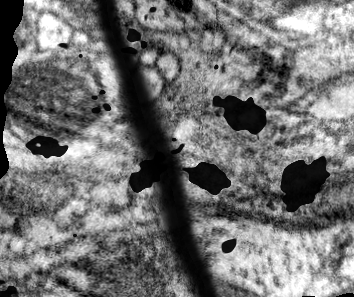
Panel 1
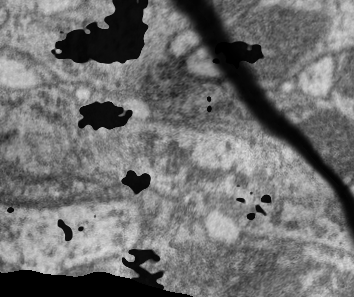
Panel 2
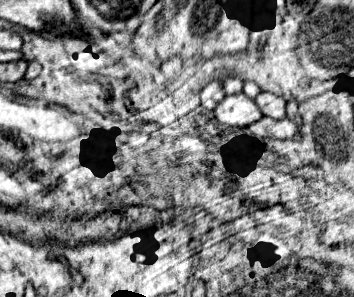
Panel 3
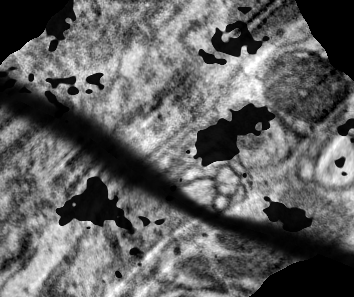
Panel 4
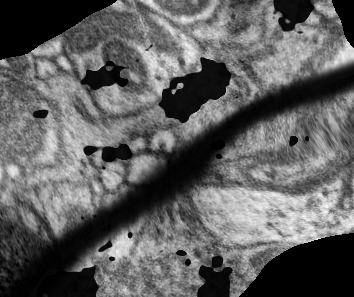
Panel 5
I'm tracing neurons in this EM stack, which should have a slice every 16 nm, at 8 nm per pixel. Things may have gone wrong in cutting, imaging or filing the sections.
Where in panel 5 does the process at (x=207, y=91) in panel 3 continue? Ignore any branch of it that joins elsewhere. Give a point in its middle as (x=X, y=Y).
(x=165, y=139)

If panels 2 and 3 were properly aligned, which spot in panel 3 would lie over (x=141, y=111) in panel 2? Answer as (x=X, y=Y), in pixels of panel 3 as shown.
(x=199, y=146)

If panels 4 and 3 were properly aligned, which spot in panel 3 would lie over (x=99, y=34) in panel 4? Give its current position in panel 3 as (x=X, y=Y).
(x=250, y=289)

